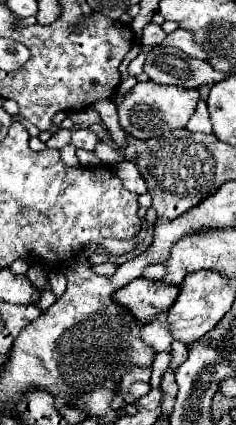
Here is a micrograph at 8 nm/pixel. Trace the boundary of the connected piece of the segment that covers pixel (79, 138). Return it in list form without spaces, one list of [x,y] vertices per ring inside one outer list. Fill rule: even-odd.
[[[75,129],[73,135],[71,135],[71,143],[79,149],[85,149],[85,151],[93,151],[95,145],[97,145],[97,135],[91,131],[91,129]]]

